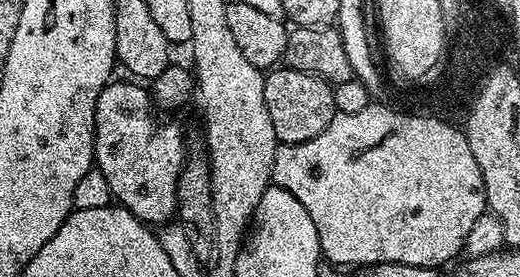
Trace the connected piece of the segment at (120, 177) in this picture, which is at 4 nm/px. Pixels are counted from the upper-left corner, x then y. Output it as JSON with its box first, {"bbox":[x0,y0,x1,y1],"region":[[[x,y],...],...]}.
{"bbox":[94,80,188,227],"region":[[[111,80],[104,86],[96,99],[96,115],[94,116],[94,165],[108,179],[111,198],[123,209],[127,209],[133,217],[146,222],[151,227],[161,227],[175,216],[178,208],[176,187],[178,177],[182,174],[183,164],[188,156],[188,148],[182,142],[182,129],[172,122],[161,125],[154,118],[156,105],[151,94],[141,89],[141,84],[133,80]]]}

